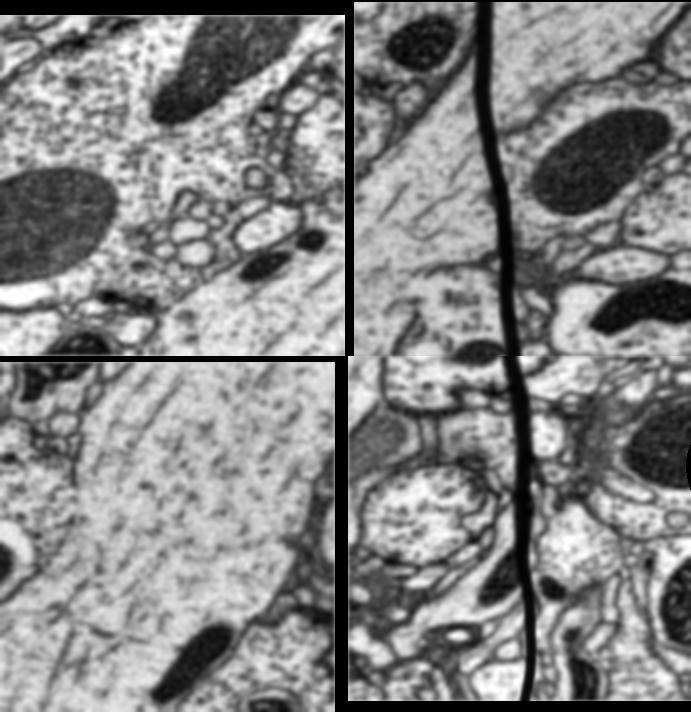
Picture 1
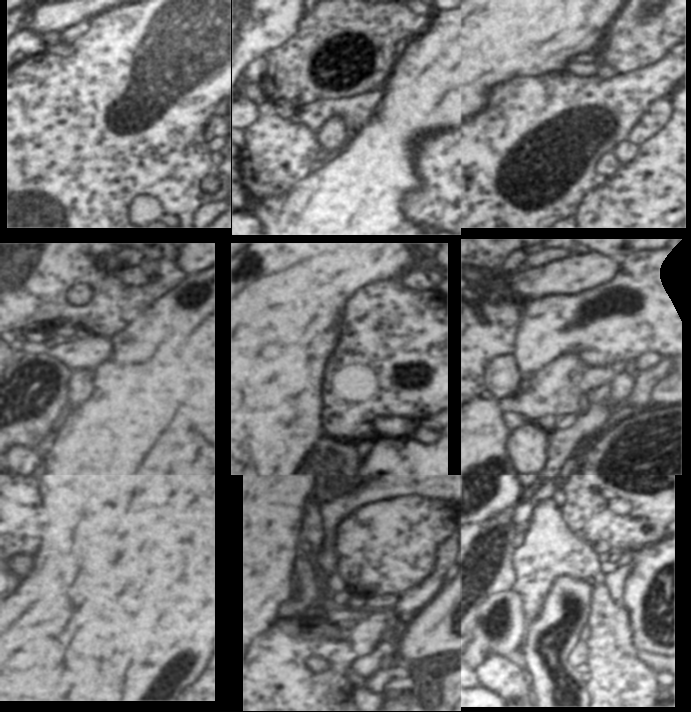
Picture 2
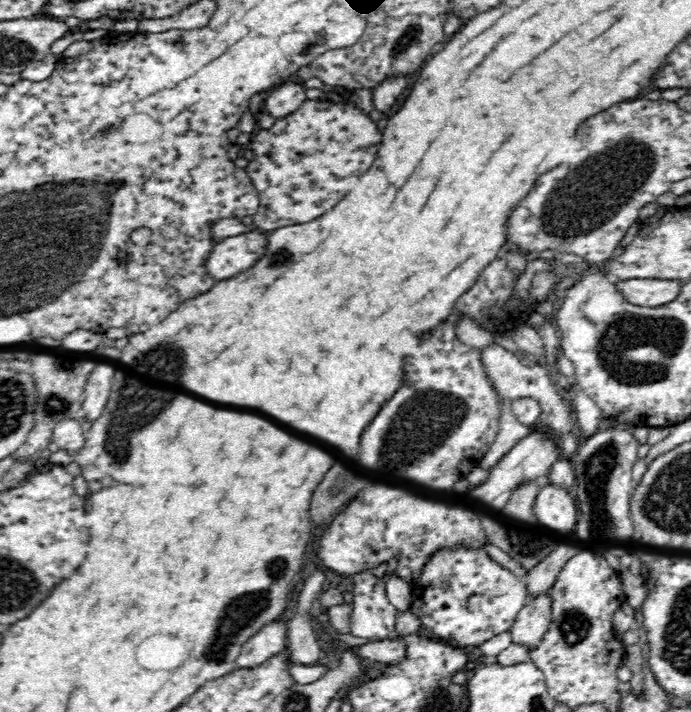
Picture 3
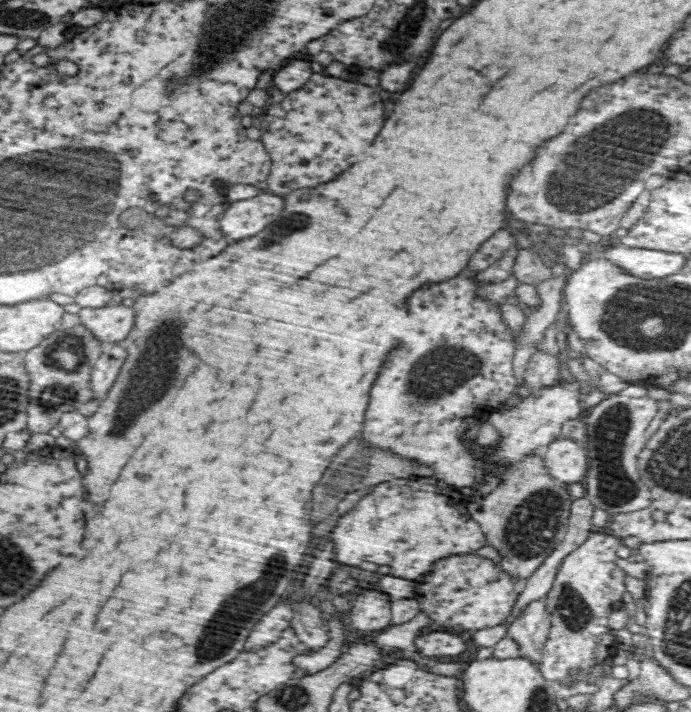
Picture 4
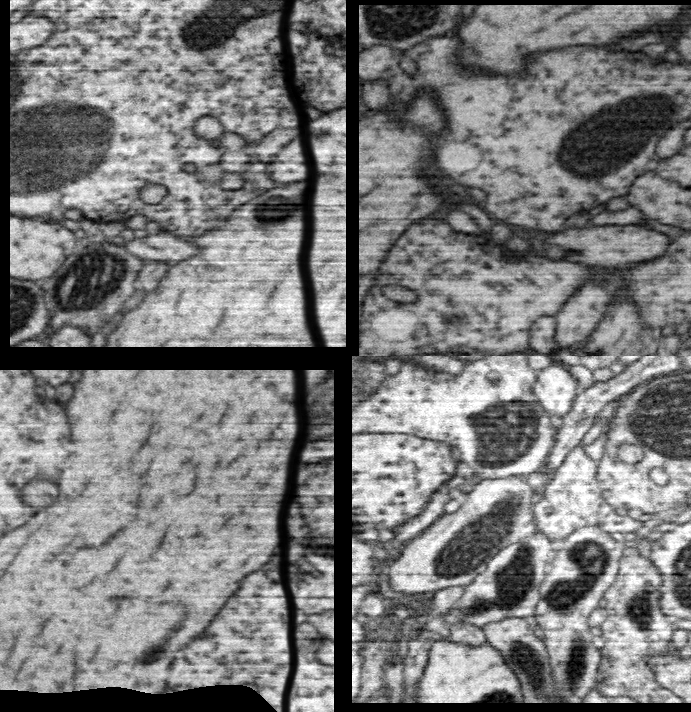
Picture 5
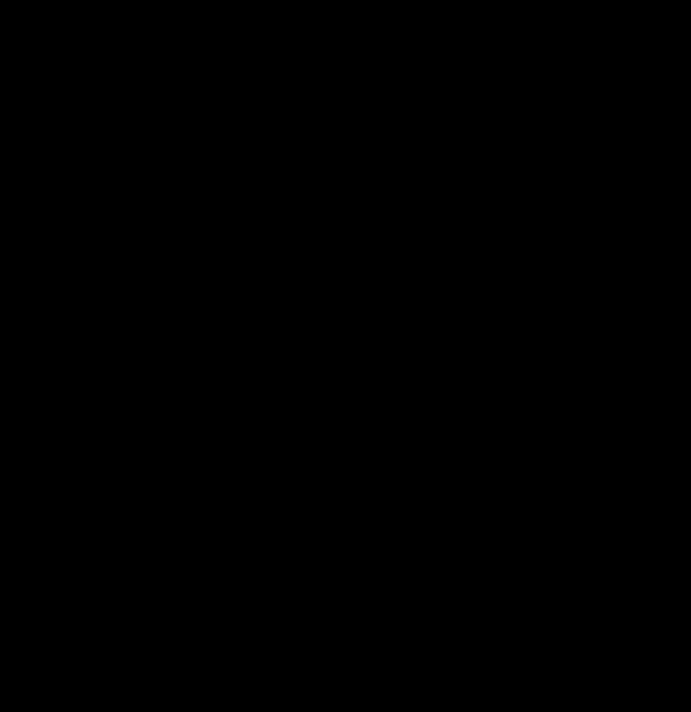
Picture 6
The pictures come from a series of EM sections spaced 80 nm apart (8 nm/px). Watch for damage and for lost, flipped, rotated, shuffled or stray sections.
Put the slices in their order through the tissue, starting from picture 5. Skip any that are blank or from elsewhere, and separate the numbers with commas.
5, 2, 1, 4, 3

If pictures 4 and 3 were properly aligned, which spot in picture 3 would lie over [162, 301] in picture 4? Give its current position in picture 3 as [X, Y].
[149, 340]

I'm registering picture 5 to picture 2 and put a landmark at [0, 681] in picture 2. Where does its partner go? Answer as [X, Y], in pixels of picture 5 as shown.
[9, 608]

